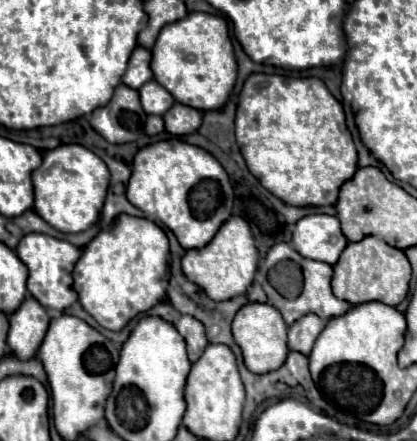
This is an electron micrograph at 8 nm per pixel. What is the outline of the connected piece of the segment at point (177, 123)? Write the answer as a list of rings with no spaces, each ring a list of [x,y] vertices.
[[[175,104],[171,106],[171,110],[167,110],[163,120],[165,120],[165,130],[169,134],[185,136],[185,134],[197,132],[197,128],[201,126],[201,112],[191,110],[189,106],[183,106],[183,104]]]

